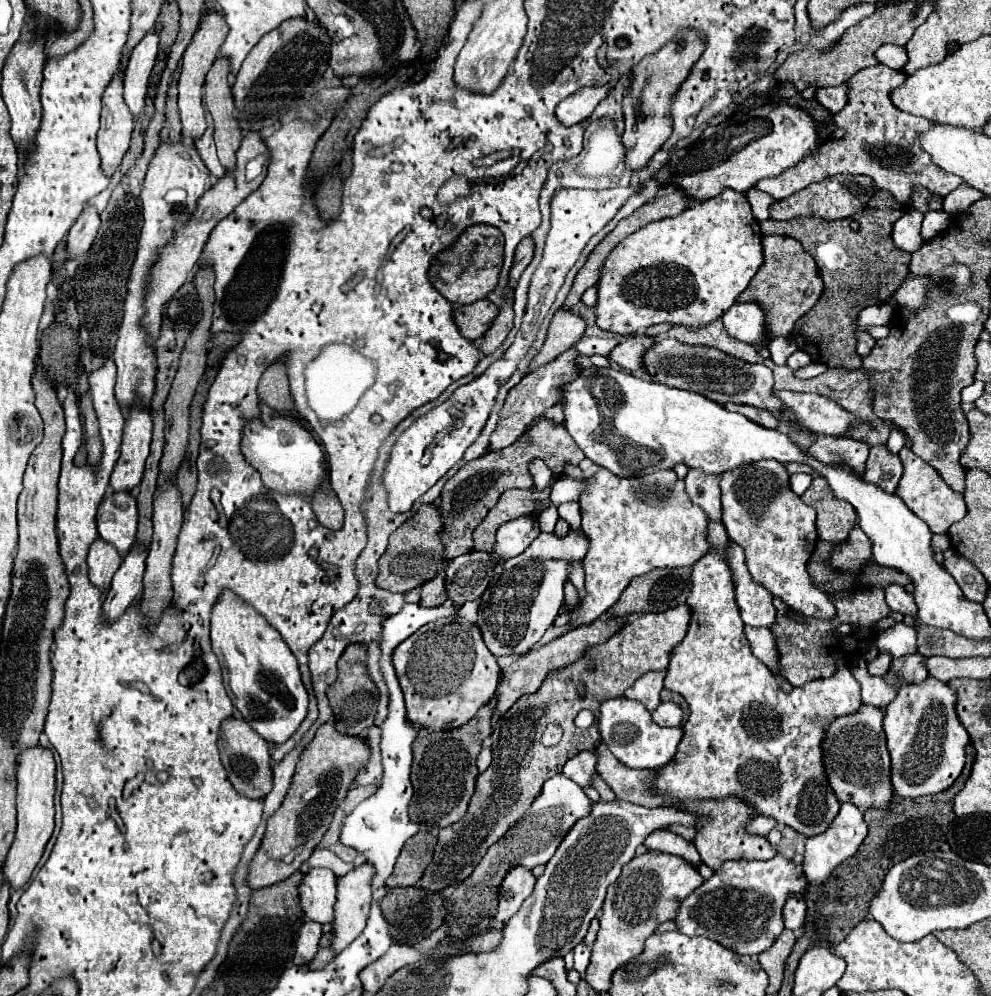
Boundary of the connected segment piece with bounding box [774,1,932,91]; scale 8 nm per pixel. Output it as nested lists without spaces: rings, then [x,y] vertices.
[[[906,1],[906,3],[894,5],[894,7],[876,9],[870,17],[866,17],[866,21],[860,21],[858,25],[850,27],[846,31],[846,37],[842,37],[842,41],[838,43],[838,49],[832,49],[830,53],[822,53],[816,49],[802,49],[802,51],[790,55],[776,69],[776,73],[774,73],[776,81],[790,81],[798,91],[804,91],[812,85],[814,87],[834,87],[834,85],[848,81],[848,77],[856,75],[860,69],[872,67],[876,63],[874,51],[882,43],[906,45],[910,41],[916,27],[920,27],[926,21],[926,17],[932,13],[932,3],[924,3],[920,7],[920,11],[916,13],[916,17],[912,17],[914,7],[916,7],[916,1]]]

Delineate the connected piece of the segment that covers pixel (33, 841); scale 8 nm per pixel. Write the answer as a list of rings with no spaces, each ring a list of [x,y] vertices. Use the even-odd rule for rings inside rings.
[[[28,747],[18,755],[18,831],[4,863],[4,879],[10,889],[22,889],[26,885],[54,831],[54,771],[54,755],[46,747]]]

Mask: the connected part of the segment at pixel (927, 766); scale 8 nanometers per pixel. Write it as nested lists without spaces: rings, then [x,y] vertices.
[[[928,677],[918,685],[902,685],[896,699],[886,707],[884,731],[892,757],[892,785],[900,797],[934,795],[948,789],[964,767],[964,745],[970,741],[954,711],[954,691]]]

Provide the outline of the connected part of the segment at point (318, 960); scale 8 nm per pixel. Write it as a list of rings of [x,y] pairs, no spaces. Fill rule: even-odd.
[[[326,931],[324,935],[322,935],[322,941],[320,941],[320,949],[318,949],[318,953],[316,953],[316,957],[310,961],[310,969],[322,969],[322,967],[326,967],[326,963],[330,963],[334,957],[336,957],[336,953],[332,951],[332,937],[334,937],[334,933],[332,931]]]

